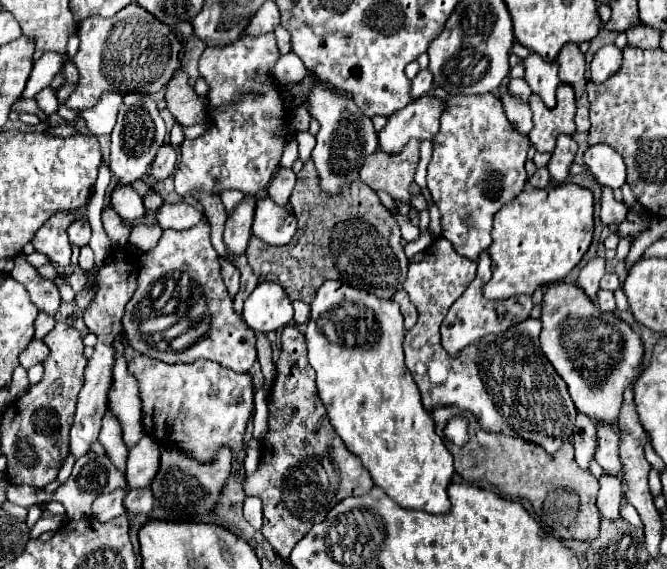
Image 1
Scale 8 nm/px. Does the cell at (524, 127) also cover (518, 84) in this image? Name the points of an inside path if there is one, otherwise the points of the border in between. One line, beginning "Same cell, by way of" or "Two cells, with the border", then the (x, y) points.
Two cells, with the border (504, 86), (505, 88), (507, 88), (507, 92), (509, 92), (509, 94), (513, 98), (520, 100), (522, 103), (528, 104)

